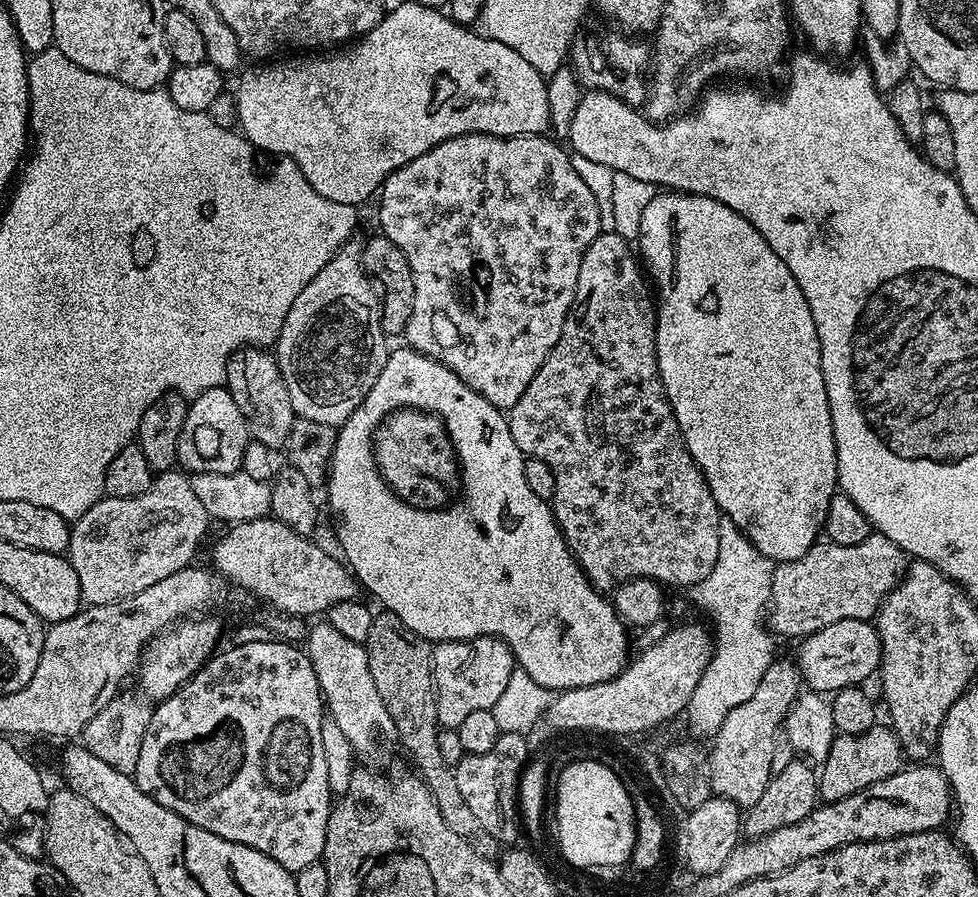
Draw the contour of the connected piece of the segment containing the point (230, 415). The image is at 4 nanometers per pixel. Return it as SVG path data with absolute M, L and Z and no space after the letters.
M227 387L206 390L189 403L188 417L178 438L176 463L188 474L230 474L239 472L242 454L249 442L247 422Z

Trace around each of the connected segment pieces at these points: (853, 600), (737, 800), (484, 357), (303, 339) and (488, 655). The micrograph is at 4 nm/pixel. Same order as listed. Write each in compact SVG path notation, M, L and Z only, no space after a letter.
M873 534L858 546L817 542L802 558L777 563L772 570L772 599L766 624L777 637L803 638L843 620L871 621L880 604L900 583L906 553L890 538Z
M776 658L766 670L756 693L742 702L742 706L734 706L734 710L726 714L708 752L710 782L715 795L734 802L741 810L753 808L758 798L762 798L762 790L766 790L774 775L772 763L776 736L782 731L784 719L801 691L800 669L791 659Z
M466 134L458 138L450 138L434 150L406 162L398 170L394 170L384 179L384 185L380 187L378 201L380 200L380 228L379 231L394 242L398 249L406 256L414 280L414 310L411 311L409 324L402 335L407 347L421 352L431 360L444 364L470 390L482 394L486 402L490 402L495 408L510 410L526 394L526 386L538 374L542 362L554 350L558 338L562 334L562 326L568 317L568 311L572 308L574 294L578 286L578 270L582 267L582 258L594 242L594 238L600 236L598 202L590 189L582 182L577 171L572 165L572 157L567 151L563 152L555 139L547 140L547 135L539 136L487 136L478 134Z
M353 238L341 246L338 254L310 278L310 286L294 298L294 306L282 322L274 355L299 419L345 424L362 406L388 361L390 345L380 325L381 297L364 271L364 243Z
M479 636L473 640L442 640L432 649L432 680L436 684L436 705L441 728L462 726L468 715L486 710L498 702L510 674L517 671L510 646L499 636Z

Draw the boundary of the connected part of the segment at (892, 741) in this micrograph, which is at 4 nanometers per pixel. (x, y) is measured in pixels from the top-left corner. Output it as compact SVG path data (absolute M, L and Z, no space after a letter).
M877 726L866 730L857 736L837 735L836 741L830 746L830 754L824 759L823 764L818 768L818 796L821 801L831 802L850 798L850 794L858 794L886 778L890 778L902 767L902 749L900 740L895 732L888 726Z

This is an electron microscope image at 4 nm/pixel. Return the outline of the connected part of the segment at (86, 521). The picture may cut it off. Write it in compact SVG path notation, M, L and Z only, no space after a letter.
M173 470L159 473L153 479L146 494L134 498L104 496L79 513L71 525L72 538L68 543L67 558L78 574L78 586L85 605L113 604L122 598L134 598L134 594L170 578L178 570L189 567L208 532L210 519L205 507L198 502L189 477L183 471Z

